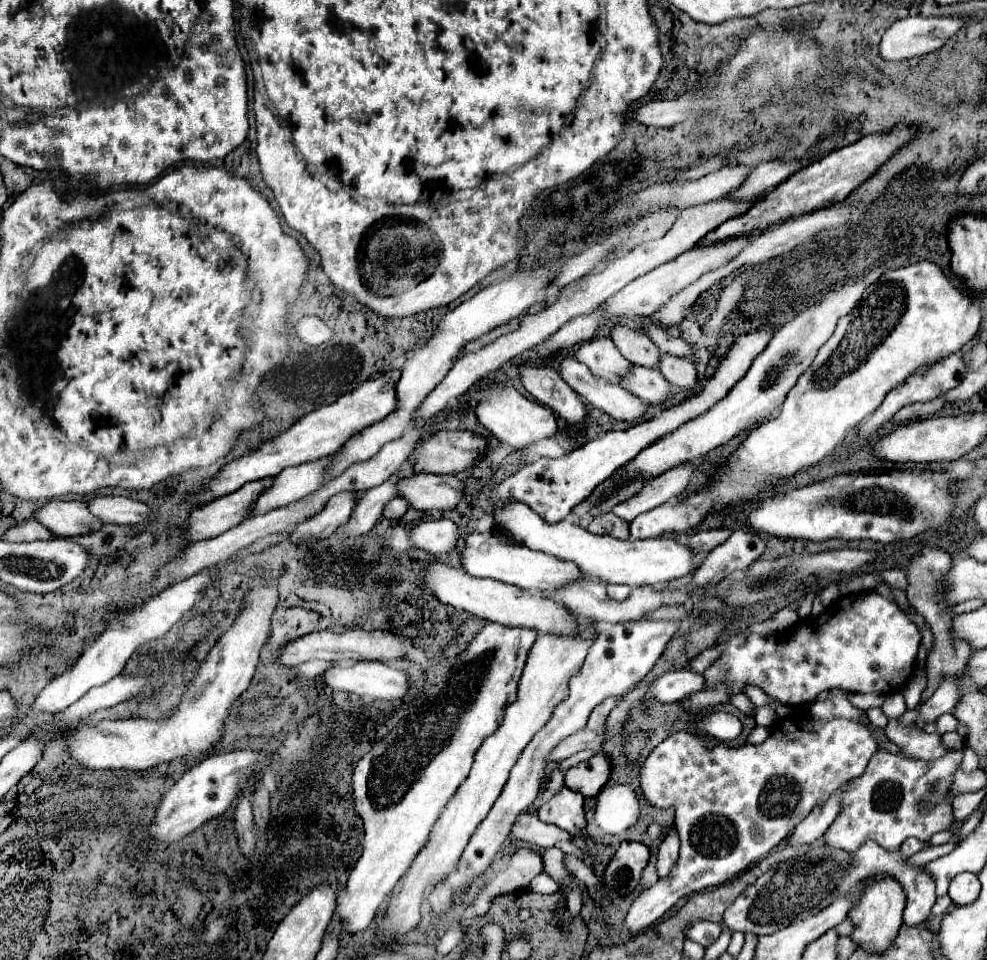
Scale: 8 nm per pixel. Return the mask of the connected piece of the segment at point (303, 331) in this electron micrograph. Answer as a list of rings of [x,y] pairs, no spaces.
[[[307,316],[297,322],[293,334],[311,346],[319,346],[323,342],[329,342],[335,336],[335,330],[329,324],[325,324],[321,318]]]

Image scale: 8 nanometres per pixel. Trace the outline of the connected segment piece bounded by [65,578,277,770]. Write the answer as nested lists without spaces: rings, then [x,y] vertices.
[[[257,580],[245,594],[245,608],[235,624],[219,638],[217,646],[209,652],[205,664],[193,680],[193,686],[183,694],[179,712],[165,720],[101,720],[97,724],[85,724],[65,732],[67,752],[87,768],[131,768],[145,770],[173,758],[187,754],[201,754],[209,750],[221,738],[223,720],[231,704],[247,690],[255,666],[259,662],[259,650],[269,638],[269,620],[277,604],[277,590],[269,582]]]

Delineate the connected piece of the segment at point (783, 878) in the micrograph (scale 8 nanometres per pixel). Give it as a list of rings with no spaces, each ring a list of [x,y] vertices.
[[[865,842],[855,854],[843,854],[841,850],[827,850],[823,848],[811,848],[803,854],[801,860],[789,860],[779,864],[777,868],[771,868],[765,872],[765,876],[759,876],[755,884],[751,884],[729,908],[723,916],[723,922],[735,932],[753,932],[753,934],[773,934],[775,930],[781,930],[783,926],[789,926],[791,922],[803,920],[811,914],[817,914],[823,910],[823,906],[829,906],[835,900],[835,894],[843,894],[843,890],[851,890],[855,884],[859,884],[863,878],[869,878],[871,872],[889,872],[893,878],[903,886],[907,904],[903,912],[905,926],[919,926],[923,924],[931,908],[935,904],[935,882],[923,874],[923,868],[909,866],[907,860],[899,858],[899,852],[887,852],[875,842]]]

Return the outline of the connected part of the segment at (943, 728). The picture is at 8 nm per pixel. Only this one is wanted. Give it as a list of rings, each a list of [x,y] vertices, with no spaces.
[[[943,714],[943,716],[939,716],[939,718],[937,718],[937,722],[935,722],[935,724],[937,724],[937,730],[935,730],[935,732],[937,732],[939,736],[943,736],[945,732],[955,730],[955,728],[959,726],[959,720],[957,720],[953,714]]]

